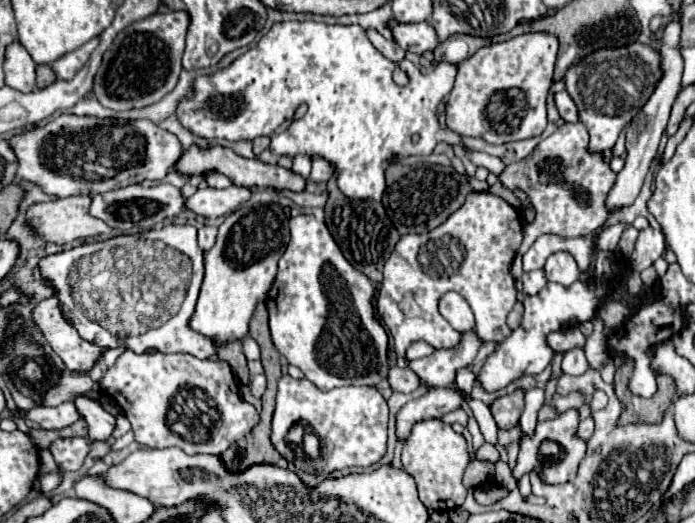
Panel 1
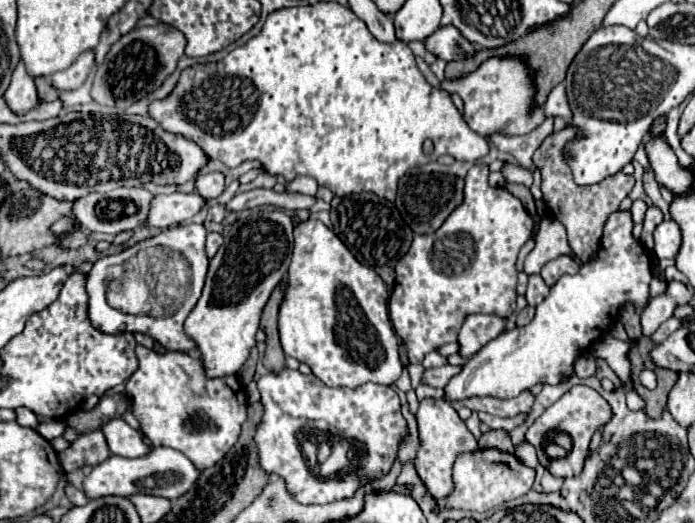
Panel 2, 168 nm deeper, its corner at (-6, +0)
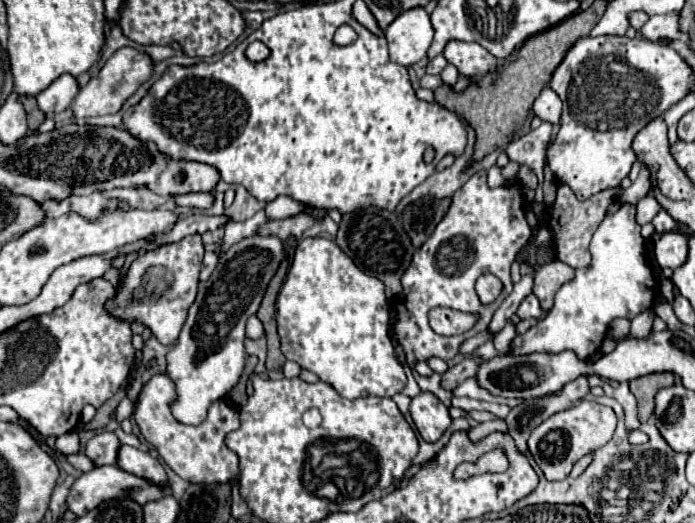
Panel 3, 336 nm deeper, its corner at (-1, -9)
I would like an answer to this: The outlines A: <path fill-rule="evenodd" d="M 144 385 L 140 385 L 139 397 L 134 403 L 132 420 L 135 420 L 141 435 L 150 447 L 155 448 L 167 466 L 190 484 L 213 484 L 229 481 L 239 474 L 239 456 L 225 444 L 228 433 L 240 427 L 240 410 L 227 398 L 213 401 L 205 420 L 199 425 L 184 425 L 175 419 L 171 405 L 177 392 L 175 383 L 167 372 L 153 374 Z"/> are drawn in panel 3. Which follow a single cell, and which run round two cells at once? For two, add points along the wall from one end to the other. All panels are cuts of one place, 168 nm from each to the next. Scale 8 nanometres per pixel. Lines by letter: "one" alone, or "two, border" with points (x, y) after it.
A: one

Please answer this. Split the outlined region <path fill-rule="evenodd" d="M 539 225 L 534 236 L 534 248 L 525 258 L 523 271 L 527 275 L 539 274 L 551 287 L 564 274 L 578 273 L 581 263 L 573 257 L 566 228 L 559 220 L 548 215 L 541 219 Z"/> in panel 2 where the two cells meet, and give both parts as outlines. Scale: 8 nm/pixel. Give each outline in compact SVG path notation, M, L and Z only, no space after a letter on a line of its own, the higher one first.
M548 215L541 219L539 225L537 235L534 236L534 248L524 261L523 271L527 275L539 274L546 262L573 253L568 244L566 228L559 220Z
M563 255L546 262L539 276L546 282L548 287L556 284L557 280L564 274L576 274L581 268L581 263L573 255Z

